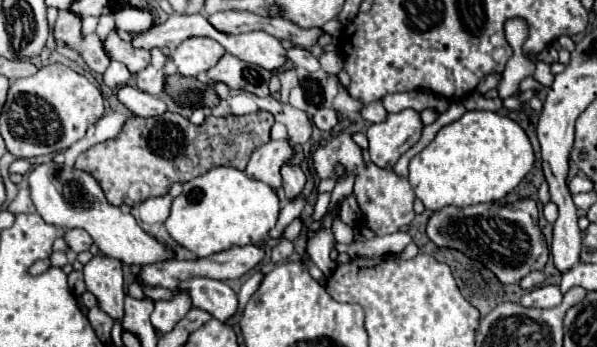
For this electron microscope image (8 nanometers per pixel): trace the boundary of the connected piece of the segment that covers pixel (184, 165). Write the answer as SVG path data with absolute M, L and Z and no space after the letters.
M171 112L159 118L131 116L117 138L101 142L85 154L79 154L75 168L89 172L99 182L107 202L113 206L137 206L147 198L165 196L173 182L189 182L215 166L245 170L253 150L269 140L271 124L273 116L269 112L227 118L207 116L203 126L195 126L187 118Z

